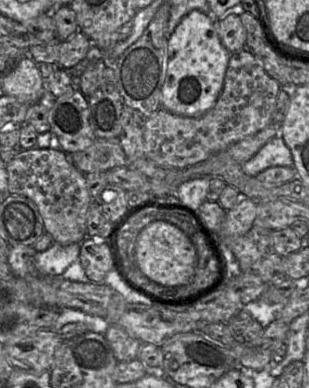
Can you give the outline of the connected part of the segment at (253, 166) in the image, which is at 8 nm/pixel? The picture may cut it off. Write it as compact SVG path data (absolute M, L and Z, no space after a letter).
M282 137L270 139L250 160L242 164L242 170L256 177L267 168L275 166L293 167L293 157Z

